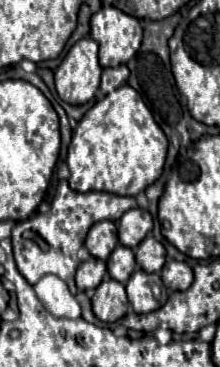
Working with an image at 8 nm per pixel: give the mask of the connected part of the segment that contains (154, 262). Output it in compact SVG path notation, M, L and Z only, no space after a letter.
M148 235L138 247L136 247L136 261L138 265L146 271L146 273L158 273L164 265L166 259L166 251L162 247L162 243L158 243L152 235Z

